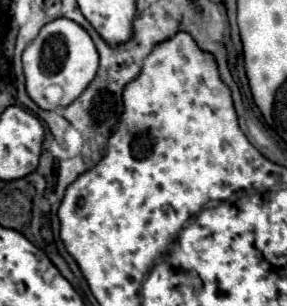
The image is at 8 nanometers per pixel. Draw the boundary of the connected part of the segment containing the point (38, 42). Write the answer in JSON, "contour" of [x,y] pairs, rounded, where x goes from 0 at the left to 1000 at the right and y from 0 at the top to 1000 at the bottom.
{"contour":[[[188,62],[153,82],[132,121],[77,173],[77,225],[91,252],[98,317],[160,363],[244,343],[286,310],[341,232],[341,167],[314,114],[244,62]]]}

